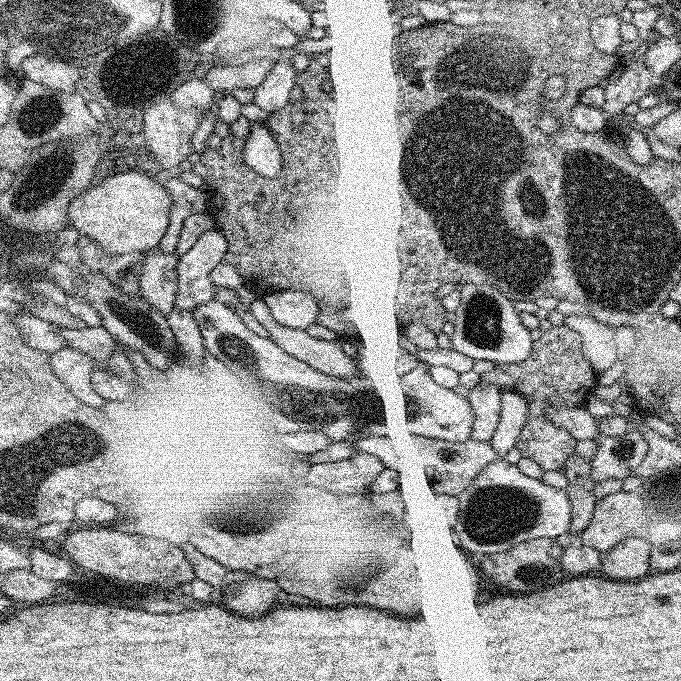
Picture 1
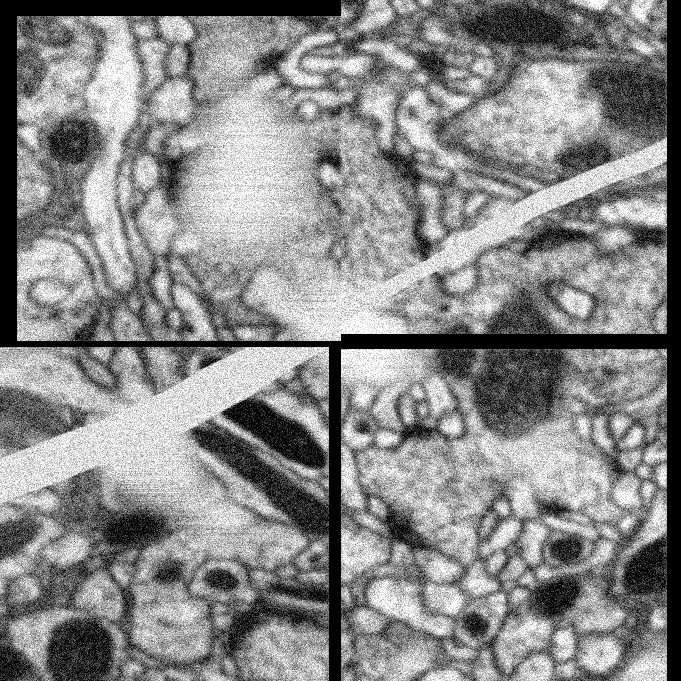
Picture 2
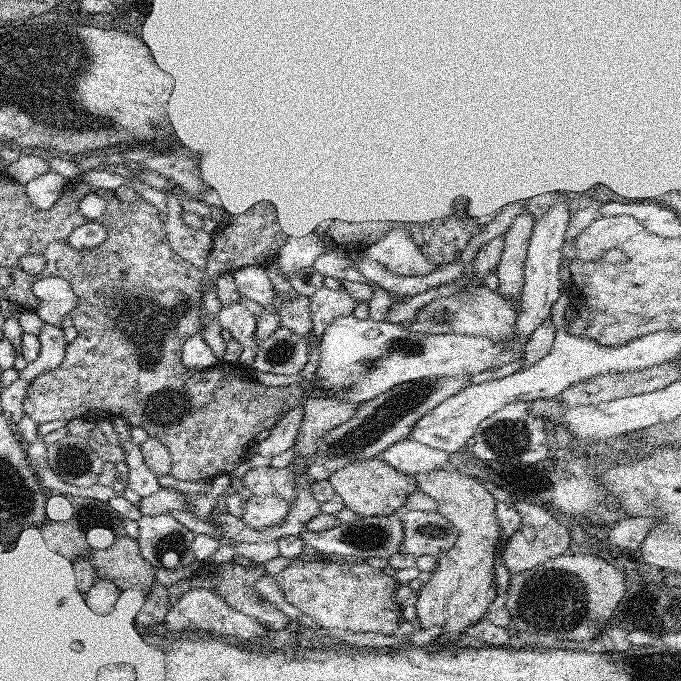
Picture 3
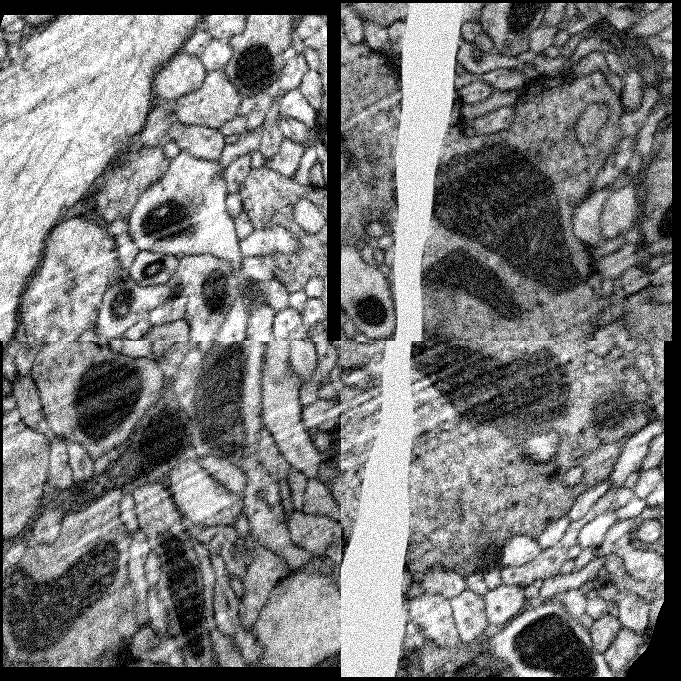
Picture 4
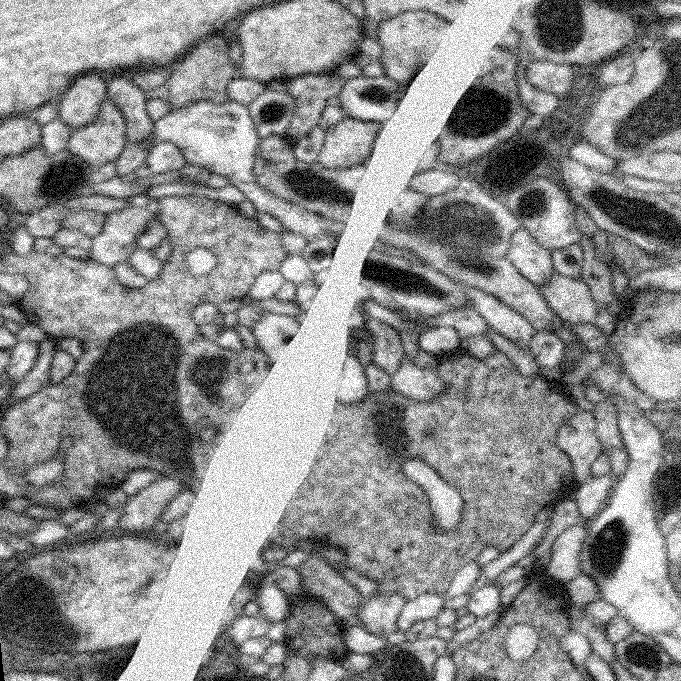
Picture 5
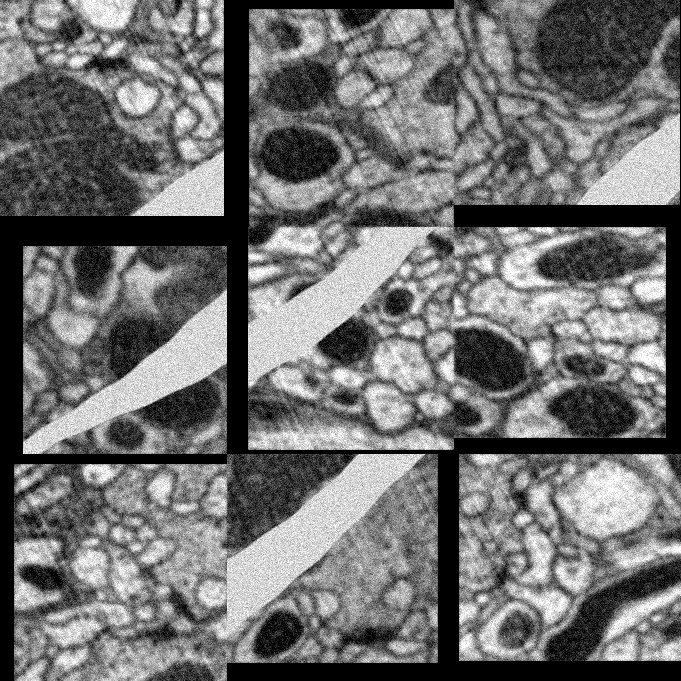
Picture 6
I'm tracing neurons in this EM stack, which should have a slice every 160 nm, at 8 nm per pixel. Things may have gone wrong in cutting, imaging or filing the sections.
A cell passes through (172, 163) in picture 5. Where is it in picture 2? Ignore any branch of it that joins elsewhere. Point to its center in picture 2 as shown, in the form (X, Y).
(447, 599)

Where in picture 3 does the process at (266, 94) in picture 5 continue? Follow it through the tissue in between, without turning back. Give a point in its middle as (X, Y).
(367, 536)

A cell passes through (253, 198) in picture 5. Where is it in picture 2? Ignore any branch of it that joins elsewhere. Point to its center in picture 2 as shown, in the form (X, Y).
(402, 602)

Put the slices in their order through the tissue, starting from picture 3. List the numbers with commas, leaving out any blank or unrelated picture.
3, 2, 5, 4, 1, 6

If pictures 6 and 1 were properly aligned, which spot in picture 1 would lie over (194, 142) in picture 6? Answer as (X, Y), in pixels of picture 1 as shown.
(286, 116)

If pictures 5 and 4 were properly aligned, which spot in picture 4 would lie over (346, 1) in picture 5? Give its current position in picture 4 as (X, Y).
(17, 330)

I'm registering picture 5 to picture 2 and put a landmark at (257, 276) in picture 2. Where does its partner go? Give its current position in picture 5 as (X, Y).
(484, 410)

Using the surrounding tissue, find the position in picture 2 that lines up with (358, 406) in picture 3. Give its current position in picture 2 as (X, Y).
(287, 467)

